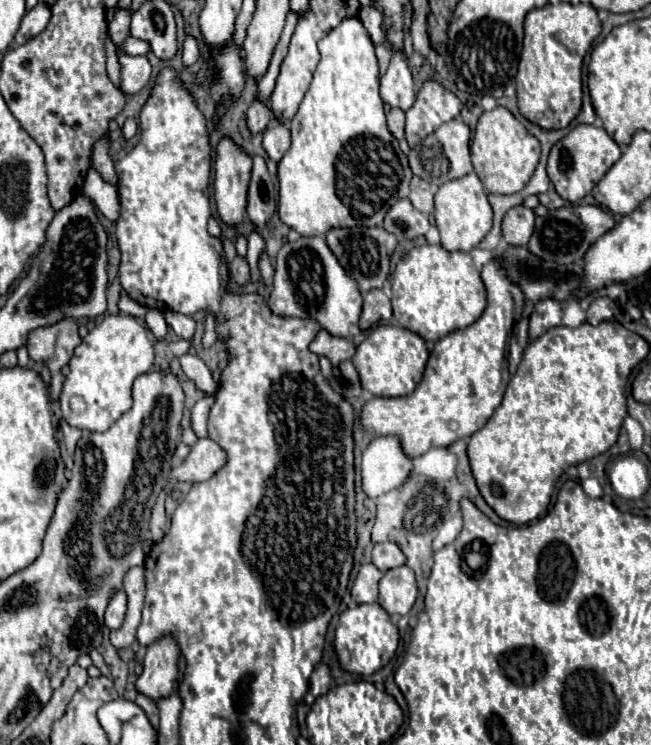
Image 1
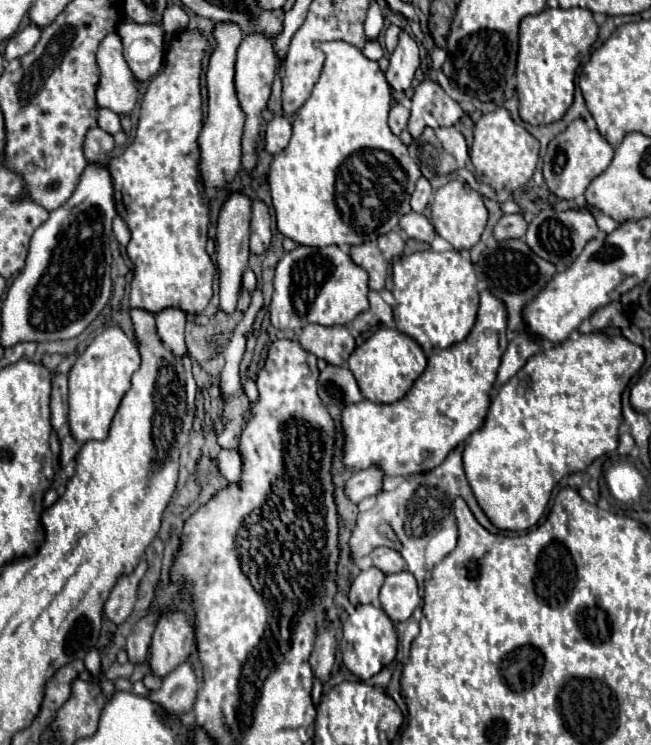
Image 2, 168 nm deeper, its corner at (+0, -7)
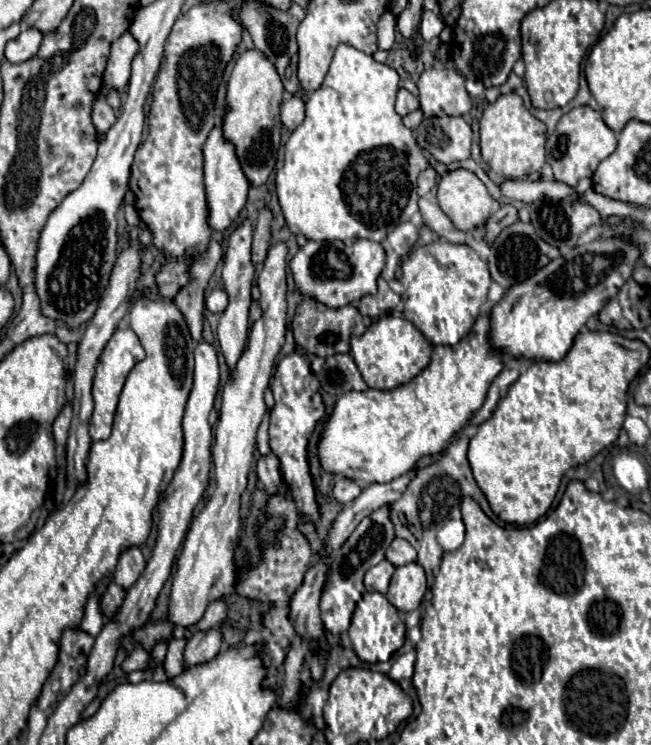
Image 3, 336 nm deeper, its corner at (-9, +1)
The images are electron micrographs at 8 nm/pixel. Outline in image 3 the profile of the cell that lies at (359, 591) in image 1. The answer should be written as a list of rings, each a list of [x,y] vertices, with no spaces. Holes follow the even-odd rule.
[[[380,561],[378,565],[370,567],[364,575],[364,585],[366,585],[366,591],[372,593],[372,591],[378,591],[378,593],[386,593],[388,591],[388,583],[392,579],[392,573],[394,573],[394,565],[390,561]]]

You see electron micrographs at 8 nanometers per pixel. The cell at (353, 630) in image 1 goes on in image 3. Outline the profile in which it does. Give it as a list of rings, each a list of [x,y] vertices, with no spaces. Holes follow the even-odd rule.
[[[364,593],[362,601],[356,605],[356,611],[352,615],[348,637],[354,645],[356,655],[364,663],[380,663],[388,661],[404,645],[406,627],[398,617],[398,609],[382,593]]]

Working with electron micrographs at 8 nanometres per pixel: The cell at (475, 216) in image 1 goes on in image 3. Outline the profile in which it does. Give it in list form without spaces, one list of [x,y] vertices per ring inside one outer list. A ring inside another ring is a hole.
[[[454,169],[438,183],[438,205],[456,229],[472,231],[486,223],[494,199],[472,171]]]

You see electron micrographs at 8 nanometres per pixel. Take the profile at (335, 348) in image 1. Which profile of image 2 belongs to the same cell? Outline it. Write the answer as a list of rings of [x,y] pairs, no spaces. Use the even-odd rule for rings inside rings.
[[[311,323],[301,329],[297,341],[305,351],[313,353],[319,359],[325,359],[329,365],[343,365],[355,349],[355,339],[345,325],[323,327]]]

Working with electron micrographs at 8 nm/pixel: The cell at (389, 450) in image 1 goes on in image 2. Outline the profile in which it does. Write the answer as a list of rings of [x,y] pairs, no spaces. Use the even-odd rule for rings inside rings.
[[[371,467],[367,471],[357,471],[347,479],[345,495],[349,501],[359,503],[365,497],[379,493],[381,485],[383,485],[383,473],[379,471],[379,467]]]

